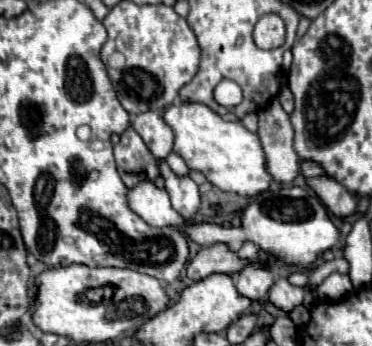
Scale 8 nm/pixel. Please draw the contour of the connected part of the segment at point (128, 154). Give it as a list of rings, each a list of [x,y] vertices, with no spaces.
[[[128,125],[120,135],[120,143],[114,145],[114,157],[118,173],[128,187],[134,187],[144,179],[154,181],[160,175],[158,159],[146,147],[142,137],[132,129],[132,125]]]

